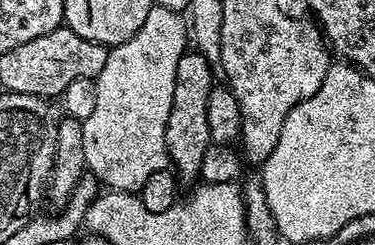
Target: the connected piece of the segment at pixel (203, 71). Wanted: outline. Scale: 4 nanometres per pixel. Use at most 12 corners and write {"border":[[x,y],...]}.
{"border":[[187,51],[175,71],[167,151],[182,182],[211,148],[210,58]]}

